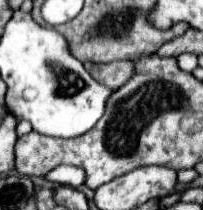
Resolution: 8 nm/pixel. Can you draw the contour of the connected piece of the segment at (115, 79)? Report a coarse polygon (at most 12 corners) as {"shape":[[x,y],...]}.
{"shape":[[129,60],[85,62],[99,84],[113,90],[133,76]]}

